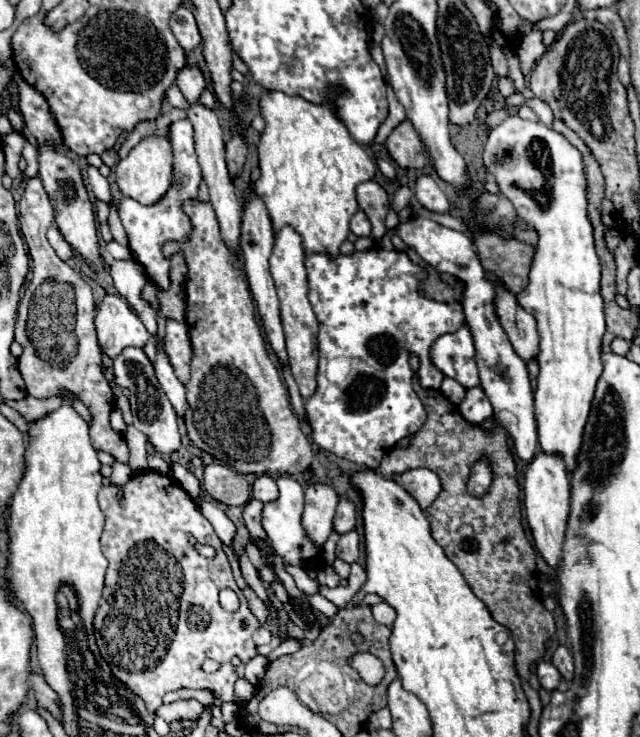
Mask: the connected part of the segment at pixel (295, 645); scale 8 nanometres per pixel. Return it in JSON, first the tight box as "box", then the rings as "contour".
{"box":[269,640,303,660],"contour":[[[285,640],[279,648],[275,648],[271,654],[269,654],[269,660],[275,660],[277,656],[285,656],[285,654],[293,654],[293,652],[297,652],[299,648],[303,646],[303,642],[301,640]]]}

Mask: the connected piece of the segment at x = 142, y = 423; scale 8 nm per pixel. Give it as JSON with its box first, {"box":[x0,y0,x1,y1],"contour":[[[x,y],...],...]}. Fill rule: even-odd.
{"box":[115,348,181,454],"contour":[[[123,348],[123,352],[115,358],[115,378],[119,386],[127,386],[131,396],[131,412],[133,412],[133,426],[139,428],[149,442],[157,448],[161,454],[171,454],[181,446],[181,434],[177,426],[177,414],[169,398],[165,396],[163,388],[159,386],[155,378],[155,370],[143,348]]]}

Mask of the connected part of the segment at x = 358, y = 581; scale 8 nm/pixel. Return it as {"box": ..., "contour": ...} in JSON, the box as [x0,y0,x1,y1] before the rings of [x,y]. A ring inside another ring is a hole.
{"box":[349,564,367,596],"contour":[[[351,564],[351,576],[349,576],[349,590],[353,592],[353,596],[357,594],[357,590],[365,584],[365,580],[367,580],[367,574],[365,574],[365,570],[359,566],[359,564]]]}

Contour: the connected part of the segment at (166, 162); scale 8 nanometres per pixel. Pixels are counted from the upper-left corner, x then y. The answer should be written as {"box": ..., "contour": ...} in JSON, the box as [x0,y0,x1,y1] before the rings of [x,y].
{"box":[115,134,173,204],"contour":[[[153,134],[153,136],[143,138],[137,146],[133,146],[133,150],[129,152],[127,158],[119,160],[119,164],[115,168],[117,184],[123,192],[123,196],[129,196],[141,204],[155,204],[157,200],[161,200],[161,196],[165,196],[165,192],[169,190],[169,184],[171,184],[171,176],[173,176],[171,162],[173,162],[173,152],[171,152],[169,136]]]}

